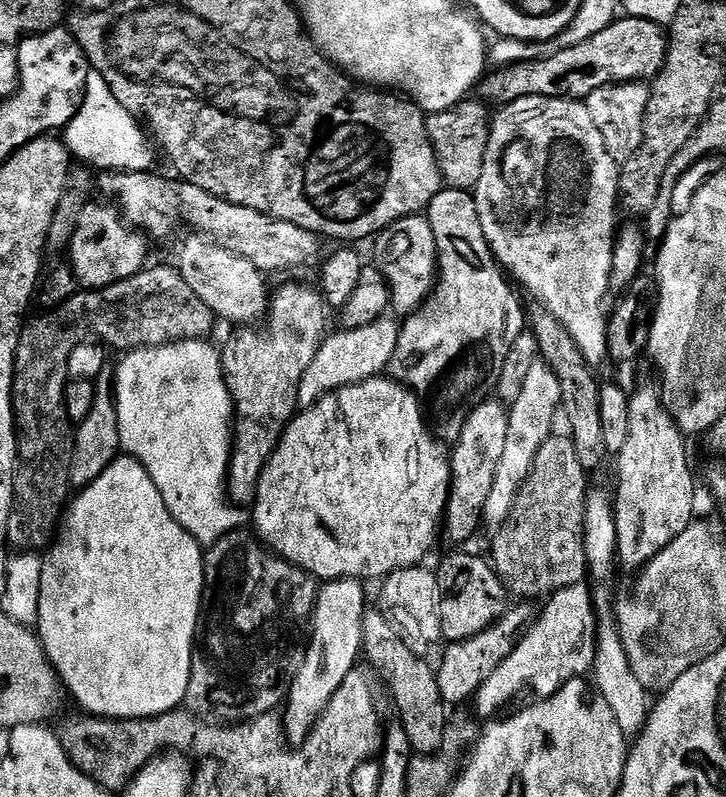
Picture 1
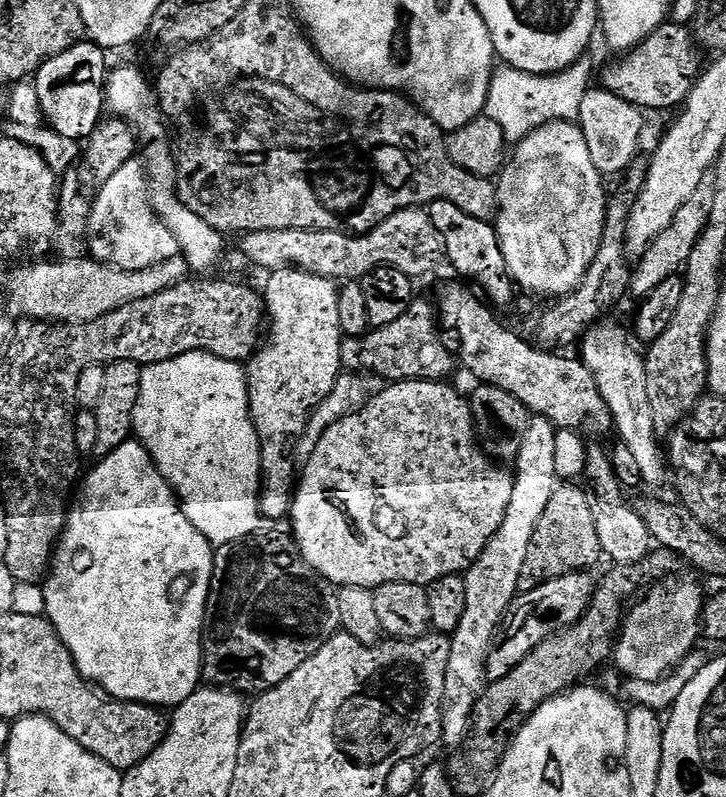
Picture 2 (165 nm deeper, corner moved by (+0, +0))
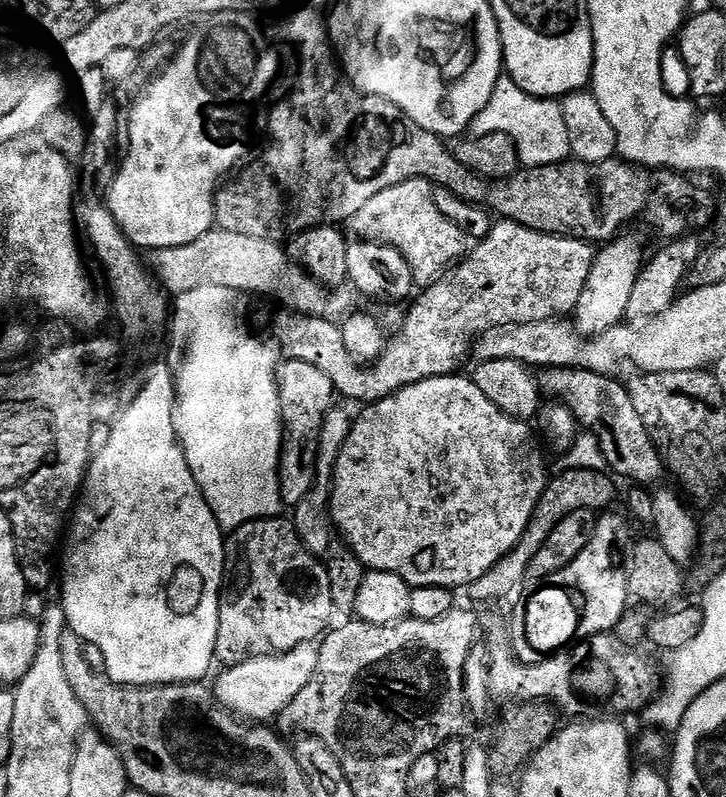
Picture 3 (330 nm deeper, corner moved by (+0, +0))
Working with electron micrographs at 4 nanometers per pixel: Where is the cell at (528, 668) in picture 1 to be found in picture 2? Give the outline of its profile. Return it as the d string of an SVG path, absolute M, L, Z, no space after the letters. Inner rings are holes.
M696 584L656 588L649 596L643 596L627 609L623 617L614 645L614 664L625 672L625 677L659 682L675 672L695 653L692 651L695 650L696 643L702 640L701 620L706 596L705 593L700 593Z

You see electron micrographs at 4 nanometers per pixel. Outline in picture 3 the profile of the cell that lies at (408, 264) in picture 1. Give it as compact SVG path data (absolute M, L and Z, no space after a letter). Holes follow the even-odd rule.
M545 368L542 372L543 395L549 401L559 402L569 408L577 425L585 433L595 436L605 465L617 477L625 476L636 484L656 484L666 476L664 459L654 446L646 426L642 426L642 418L638 410L634 410L627 387L620 382L619 379L585 368Z

